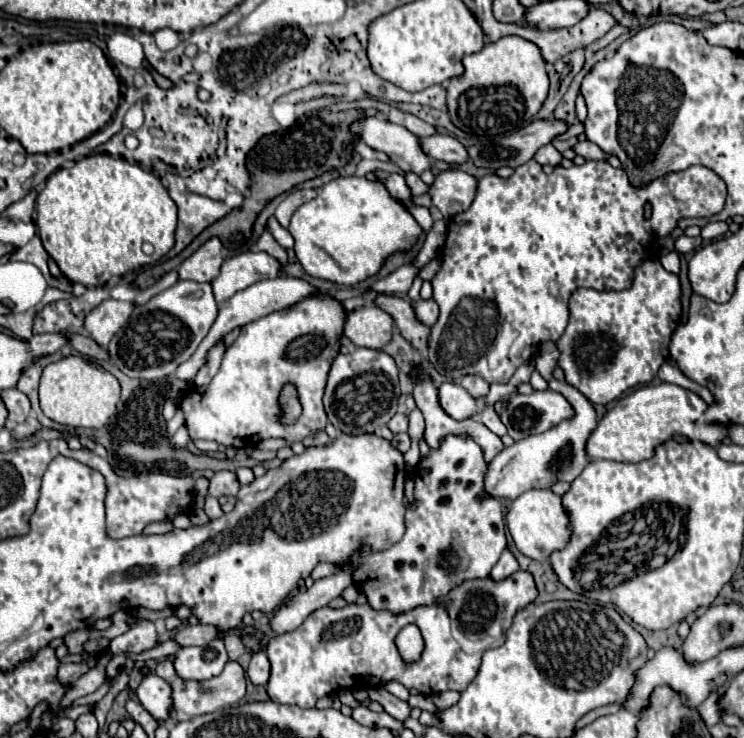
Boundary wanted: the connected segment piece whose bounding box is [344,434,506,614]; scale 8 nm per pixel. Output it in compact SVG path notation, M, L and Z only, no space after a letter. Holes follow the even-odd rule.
M446 434L442 440L440 440L440 446L438 448L430 448L428 456L426 458L420 458L418 462L418 470L416 470L416 478L414 478L414 500L416 500L416 506L412 508L408 500L404 500L404 506L406 506L406 514L404 514L404 536L400 542L392 544L388 550L372 550L370 546L360 546L360 550L356 554L352 554L352 558L348 558L348 562L344 562L344 566L350 566L352 568L352 580L354 580L354 586L358 592L362 592L368 600L368 604L374 608L374 610L390 610L394 614L404 614L408 610L414 610L416 606L434 606L436 602L442 602L448 594L448 590L452 590L452 586L460 586L460 582L468 582L472 578L488 578L492 566L500 560L500 554L506 550L506 526L504 526L504 514L502 514L502 504L504 500L502 498L492 498L486 490L484 490L484 476L488 472L488 462L484 460L484 452L480 450L480 446L474 442L472 436L456 436L456 434ZM446 552L450 552L452 560L446 558Z

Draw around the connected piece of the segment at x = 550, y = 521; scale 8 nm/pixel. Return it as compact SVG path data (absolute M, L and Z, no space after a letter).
M528 490L518 498L510 500L506 504L506 510L508 530L514 538L516 548L532 560L548 560L550 552L562 548L570 538L568 514L562 508L560 496L552 494L552 490Z

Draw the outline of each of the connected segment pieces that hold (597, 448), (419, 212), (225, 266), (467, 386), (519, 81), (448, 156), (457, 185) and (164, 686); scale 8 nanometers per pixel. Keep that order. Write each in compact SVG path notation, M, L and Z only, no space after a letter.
M648 384L626 396L622 396L612 410L604 414L598 426L592 430L586 442L586 456L590 460L614 460L624 464L636 464L648 460L654 454L654 446L670 440L674 434L684 434L706 446L718 448L728 436L728 428L720 424L696 424L704 414L706 402L696 394L674 384Z
M406 206L406 210L414 216L414 220L424 228L424 232L428 232L434 224L432 216L430 216L430 210L428 208L422 208L422 206Z
M240 252L222 262L220 274L212 280L214 298L218 304L228 300L234 292L244 290L264 278L276 278L282 274L282 266L264 252Z
M472 374L472 376L464 376L462 382L460 382L460 386L462 386L464 390L468 390L468 394L470 394L472 398L476 398L476 400L486 398L488 388L490 388L490 384L488 384L484 378L474 376L474 374Z
M504 36L498 42L486 44L480 52L464 56L462 62L466 68L464 74L452 78L448 84L448 110L456 128L478 136L500 136L512 134L512 130L520 130L528 122L532 122L548 94L546 62L540 54L540 48L534 42L528 42L520 36Z
M432 134L426 138L420 138L420 148L424 150L424 154L436 160L444 160L448 164L460 164L468 160L466 148L448 134Z
M442 170L434 176L428 188L432 204L442 212L446 220L468 210L476 192L476 178L462 170Z
M156 674L144 676L140 686L136 688L136 696L140 704L156 718L164 720L168 718L168 710L172 708L172 698L170 698L170 686Z

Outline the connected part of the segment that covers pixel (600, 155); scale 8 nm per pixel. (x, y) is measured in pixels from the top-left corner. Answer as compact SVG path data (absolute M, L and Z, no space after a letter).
M582 140L582 142L576 142L572 146L572 150L578 154L578 156L584 156L586 160L606 160L606 154L590 140Z

